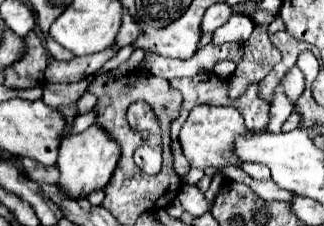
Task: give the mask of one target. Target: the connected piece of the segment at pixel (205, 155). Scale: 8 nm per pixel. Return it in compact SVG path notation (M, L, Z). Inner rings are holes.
M195 106L181 128L179 142L181 142L185 158L195 168L205 170L209 166L221 168L229 164L241 166L243 162L237 162L237 158L233 158L233 142L237 136L245 134L245 128L247 126L243 122L241 112L233 106Z

